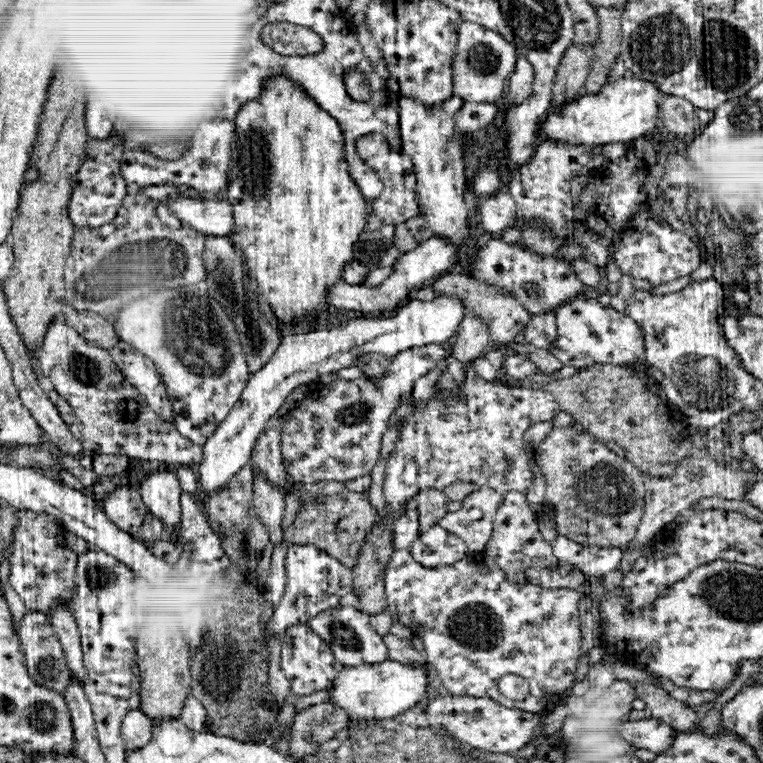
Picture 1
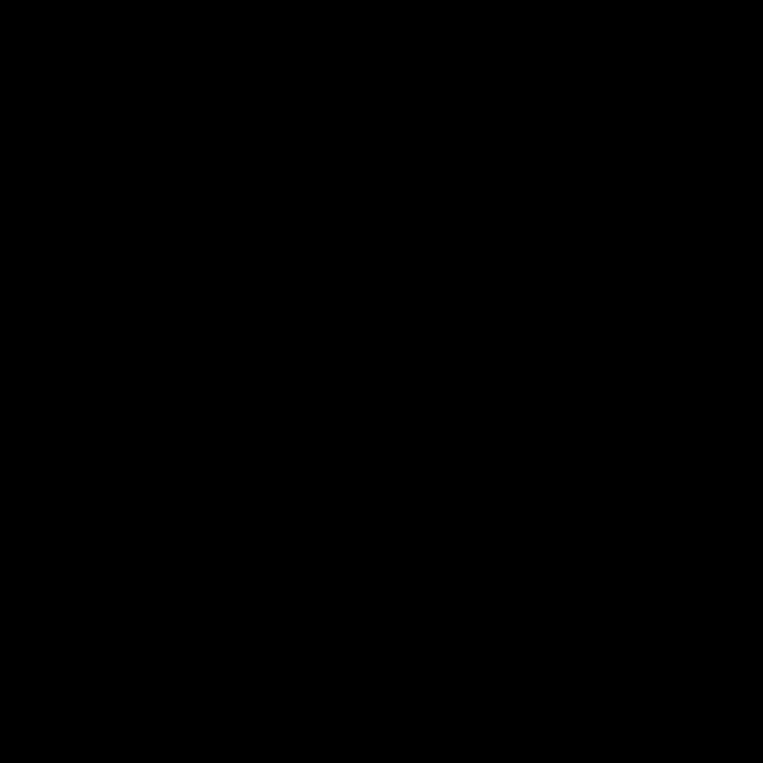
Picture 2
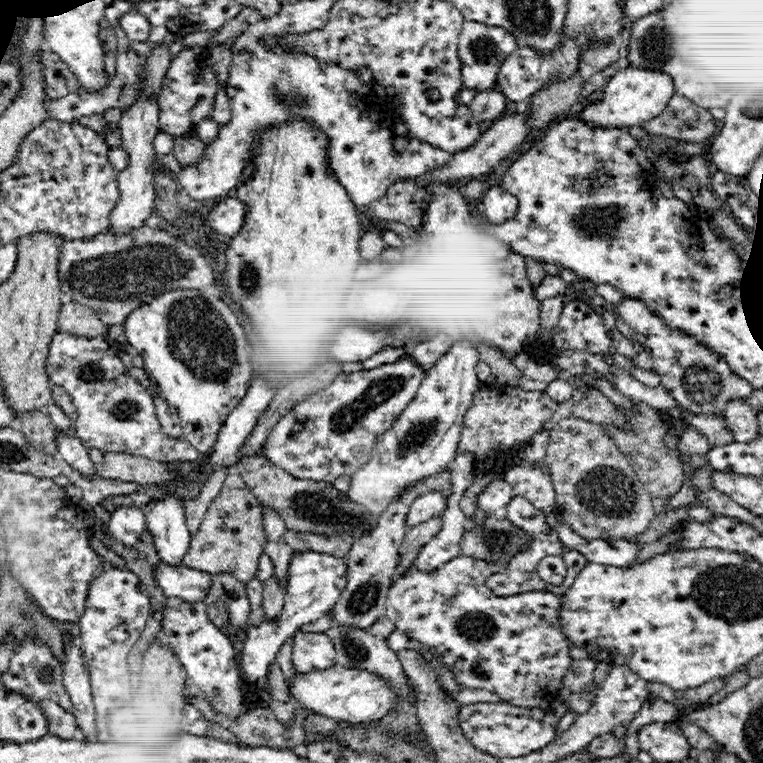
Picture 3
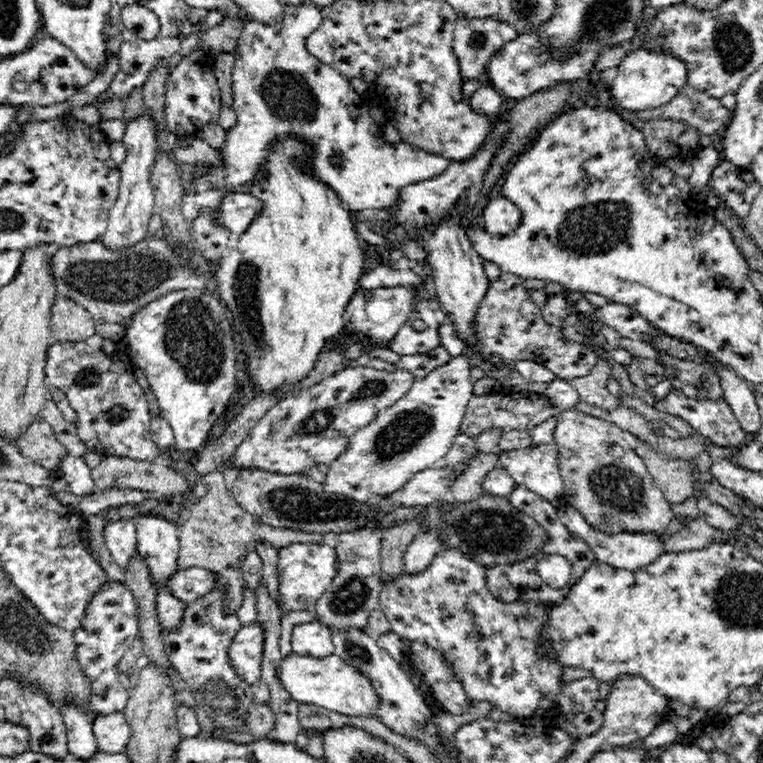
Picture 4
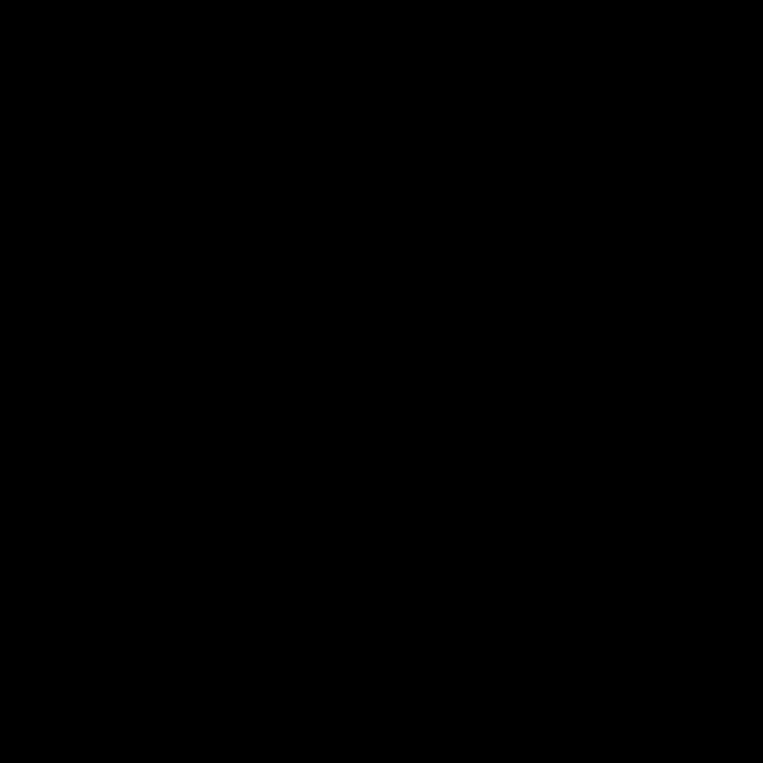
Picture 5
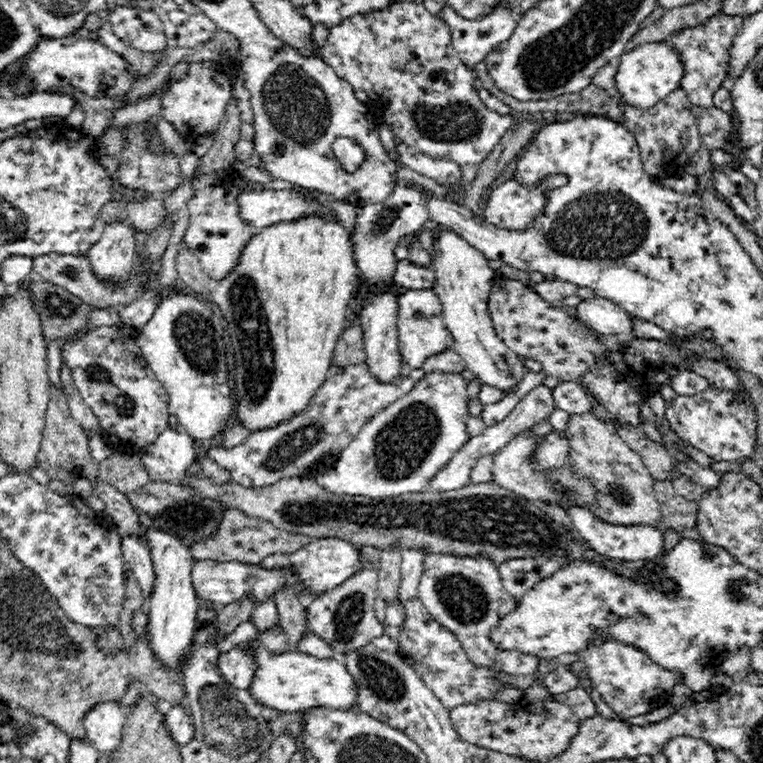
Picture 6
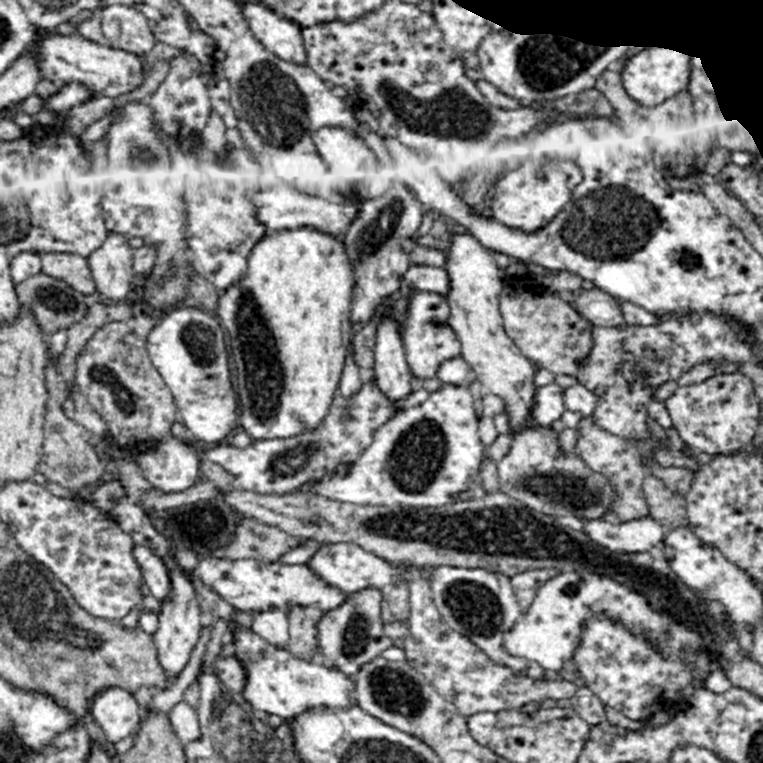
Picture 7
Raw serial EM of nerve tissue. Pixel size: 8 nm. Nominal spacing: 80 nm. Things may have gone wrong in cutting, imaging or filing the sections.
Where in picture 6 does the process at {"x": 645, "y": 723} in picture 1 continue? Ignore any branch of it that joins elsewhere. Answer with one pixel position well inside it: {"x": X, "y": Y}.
{"x": 689, "y": 757}

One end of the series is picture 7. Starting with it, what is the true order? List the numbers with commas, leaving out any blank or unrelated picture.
7, 6, 4, 3, 1

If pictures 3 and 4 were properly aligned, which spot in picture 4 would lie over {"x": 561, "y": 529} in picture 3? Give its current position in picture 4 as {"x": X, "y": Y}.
{"x": 566, "y": 524}

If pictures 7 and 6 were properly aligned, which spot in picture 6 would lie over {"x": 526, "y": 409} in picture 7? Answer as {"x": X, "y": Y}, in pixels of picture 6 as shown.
{"x": 519, "y": 404}

